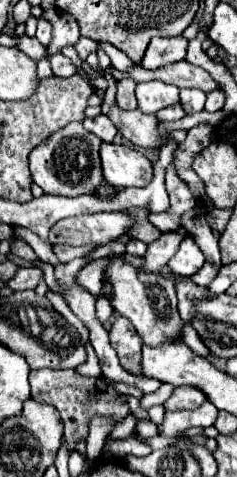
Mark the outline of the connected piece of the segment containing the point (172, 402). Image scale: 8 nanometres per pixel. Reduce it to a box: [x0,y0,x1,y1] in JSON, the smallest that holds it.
[164,386,206,410]

